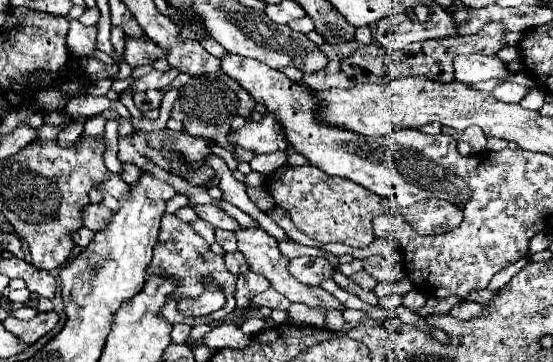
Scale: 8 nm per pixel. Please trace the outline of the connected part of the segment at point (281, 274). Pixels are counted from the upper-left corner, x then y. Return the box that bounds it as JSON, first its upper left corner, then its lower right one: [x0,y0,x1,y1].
[236,228,346,312]

